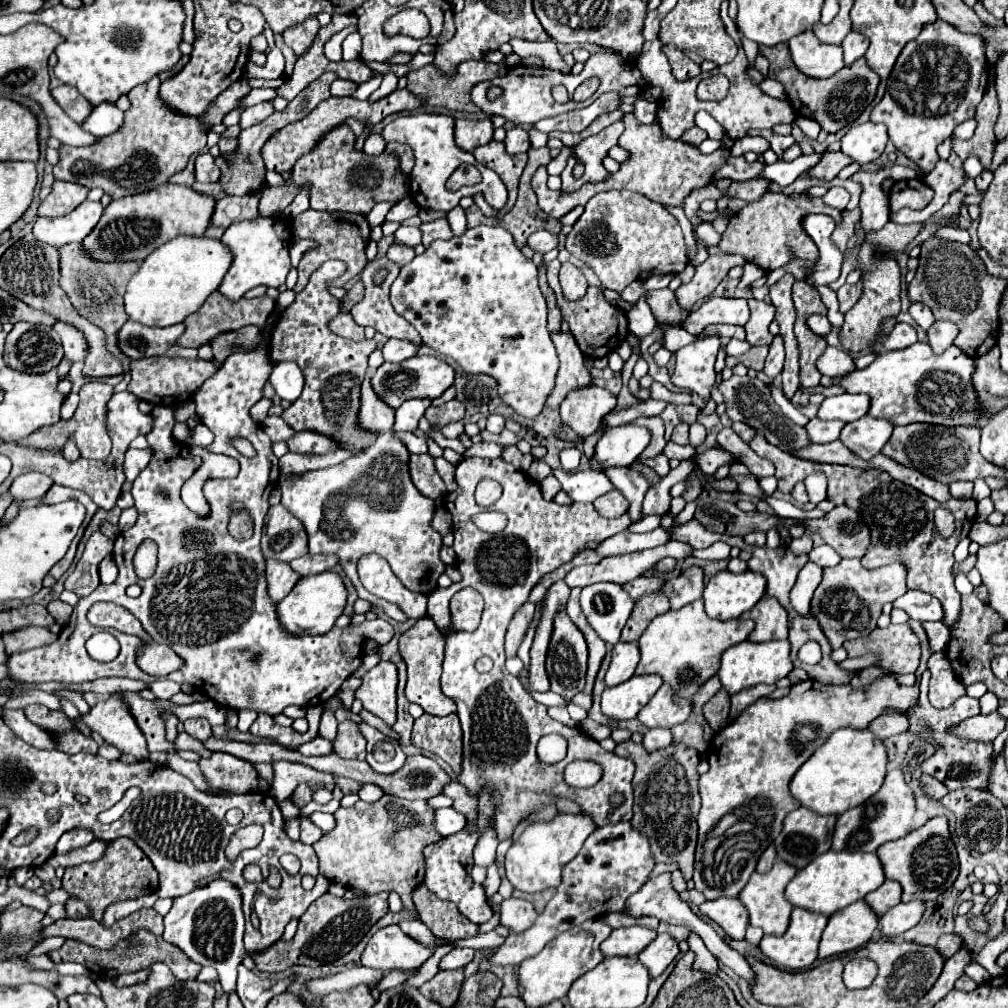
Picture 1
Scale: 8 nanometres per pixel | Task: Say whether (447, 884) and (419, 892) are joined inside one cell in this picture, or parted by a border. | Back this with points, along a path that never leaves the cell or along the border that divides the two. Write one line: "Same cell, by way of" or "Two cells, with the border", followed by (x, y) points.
Two cells, with the border (423, 884), (429, 889), (429, 892), (434, 893), (442, 901), (451, 901), (453, 904), (456, 904), (458, 911), (478, 926)

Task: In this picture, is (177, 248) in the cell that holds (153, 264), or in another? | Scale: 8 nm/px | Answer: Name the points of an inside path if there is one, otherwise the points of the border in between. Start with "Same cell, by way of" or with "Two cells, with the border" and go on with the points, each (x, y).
Same cell, by way of (165, 259)

